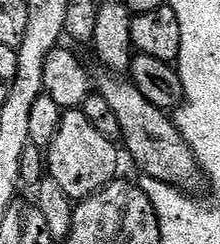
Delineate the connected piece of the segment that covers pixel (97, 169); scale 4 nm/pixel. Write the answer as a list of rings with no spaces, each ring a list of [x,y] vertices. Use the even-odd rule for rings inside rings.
[[[82,109],[64,110],[57,136],[53,136],[53,144],[45,150],[46,173],[64,189],[70,199],[90,198],[104,186],[116,181],[119,150],[120,147],[116,143],[105,140],[105,136],[101,136],[101,132],[97,132],[97,128],[89,124],[89,116],[85,116]]]

